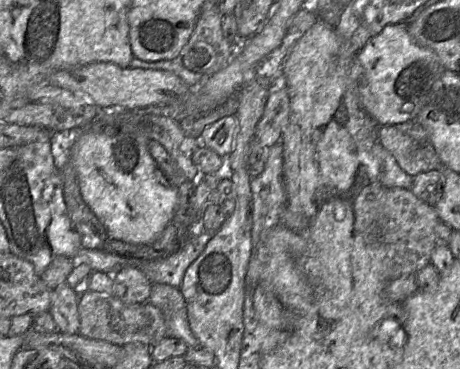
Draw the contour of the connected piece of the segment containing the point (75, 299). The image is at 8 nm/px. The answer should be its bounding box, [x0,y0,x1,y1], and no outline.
[49,282,79,334]

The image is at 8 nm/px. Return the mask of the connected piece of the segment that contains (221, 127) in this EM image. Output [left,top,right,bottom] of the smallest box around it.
[196,115,238,157]

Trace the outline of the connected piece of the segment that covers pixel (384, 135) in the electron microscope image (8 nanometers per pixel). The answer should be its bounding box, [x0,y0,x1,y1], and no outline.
[377,126,435,177]

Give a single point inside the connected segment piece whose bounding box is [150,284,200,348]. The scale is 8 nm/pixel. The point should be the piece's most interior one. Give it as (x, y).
(168, 299)

